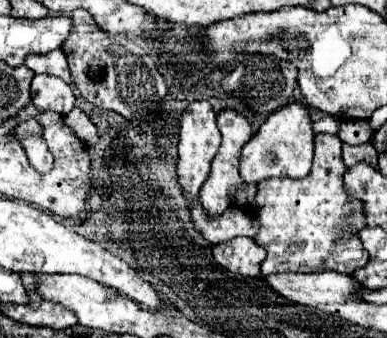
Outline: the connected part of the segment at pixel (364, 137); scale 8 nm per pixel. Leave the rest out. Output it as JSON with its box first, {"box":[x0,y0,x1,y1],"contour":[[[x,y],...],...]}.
{"box":[339,121,371,145],"contour":[[[343,121],[339,127],[339,139],[349,145],[361,145],[371,141],[371,127],[367,121]]]}

